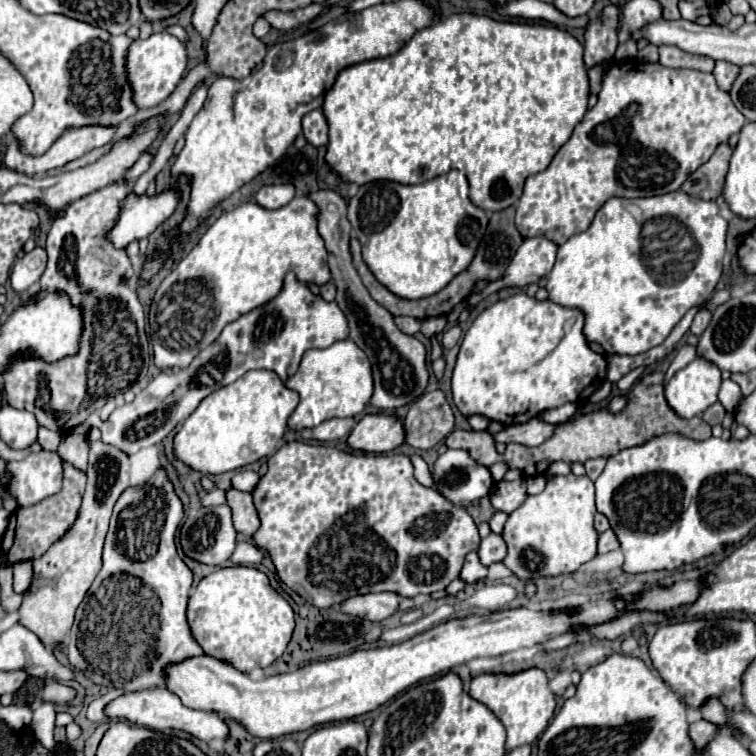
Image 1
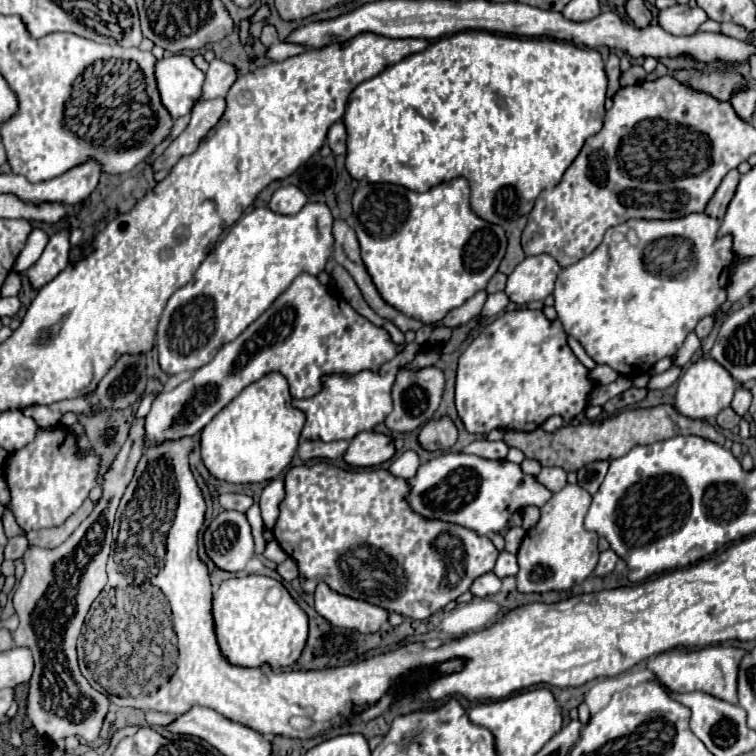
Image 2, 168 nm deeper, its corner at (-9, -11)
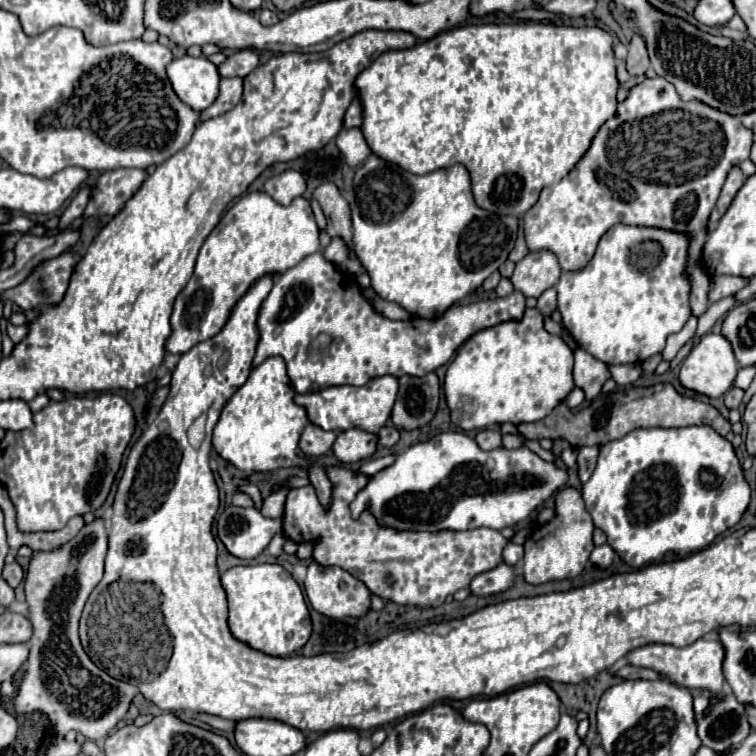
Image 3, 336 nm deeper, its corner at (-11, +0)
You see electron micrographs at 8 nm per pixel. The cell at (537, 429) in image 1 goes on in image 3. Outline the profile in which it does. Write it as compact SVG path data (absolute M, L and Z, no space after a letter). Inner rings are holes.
M483 429L477 433L475 439L483 451L491 451L491 449L501 447L501 433L497 429Z

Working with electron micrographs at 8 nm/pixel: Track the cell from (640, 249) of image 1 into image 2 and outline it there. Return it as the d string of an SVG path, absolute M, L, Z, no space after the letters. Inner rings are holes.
M693 212L693 214L687 214L683 218L673 218L673 220L629 220L625 224L615 226L615 228L609 228L605 232L603 242L591 254L581 258L579 262L563 268L559 278L557 278L557 282L555 282L555 292L553 292L553 296L555 296L555 310L557 310L557 318L561 320L565 332L569 336L573 336L589 352L589 356L593 360L597 360L597 364L607 364L607 366L611 366L613 370L617 370L619 374L623 374L627 378L637 378L641 374L649 374L655 362L659 362L665 356L673 356L681 348L681 344L685 342L687 334L695 330L697 322L703 316L711 316L727 298L725 288L727 288L727 282L729 282L729 272L731 272L731 268L735 264L735 254L733 254L733 238L731 238L731 234L719 236L719 226L721 226L719 218L707 216L703 212L701 214ZM615 232L621 234L621 240L617 240L613 236ZM631 232L635 232L637 244L633 244L631 236L629 236ZM693 242L697 242L697 252L693 250Z

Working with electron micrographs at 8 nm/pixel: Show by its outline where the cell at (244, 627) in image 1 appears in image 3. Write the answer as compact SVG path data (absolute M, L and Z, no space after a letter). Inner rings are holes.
M281 565L231 567L227 573L221 575L221 585L227 591L227 599L229 599L229 629L239 641L251 645L257 651L273 655L273 657L287 657L287 655L299 651L307 643L307 639L311 635L309 609L303 601L301 587L291 577L291 573L285 571Z

